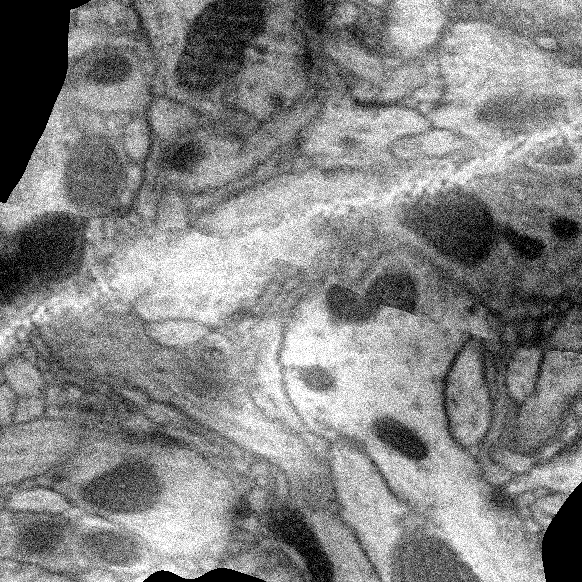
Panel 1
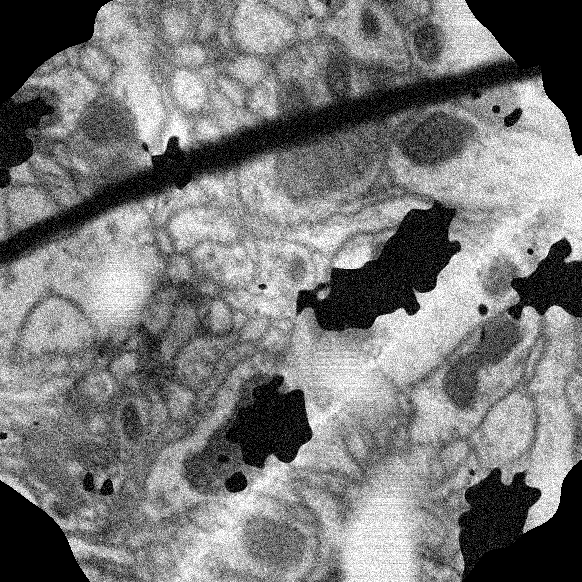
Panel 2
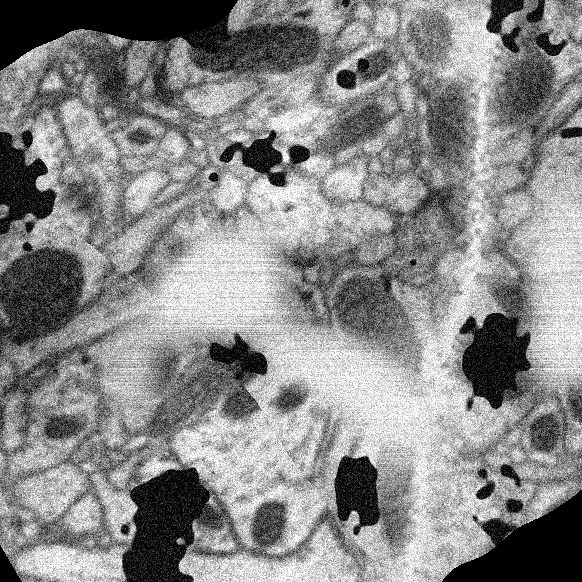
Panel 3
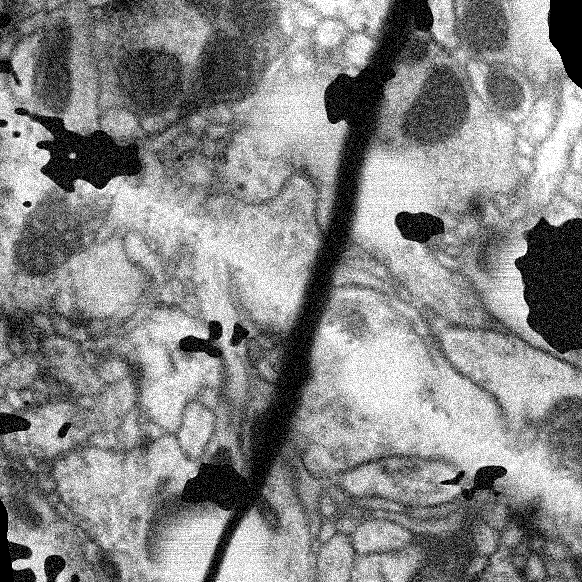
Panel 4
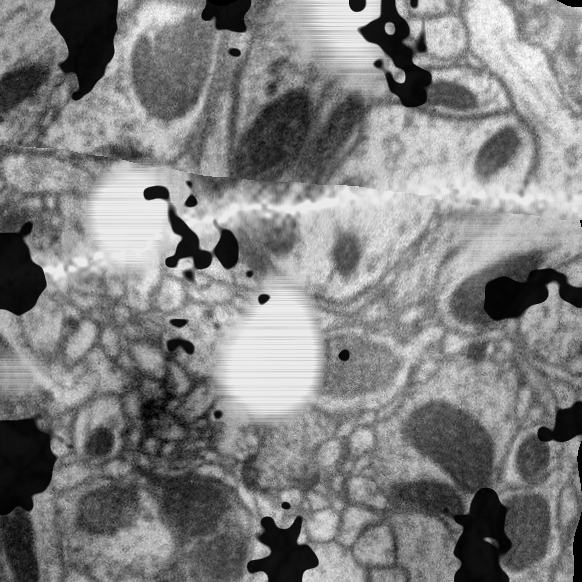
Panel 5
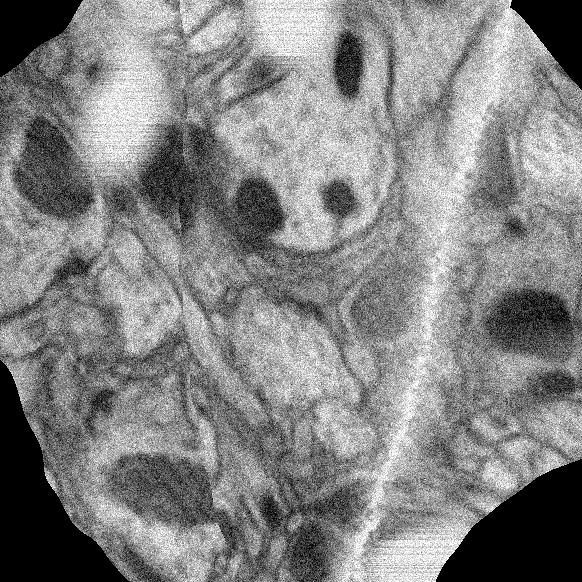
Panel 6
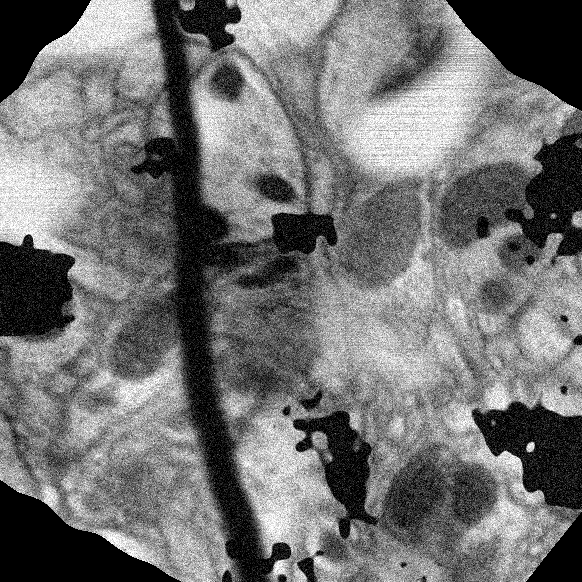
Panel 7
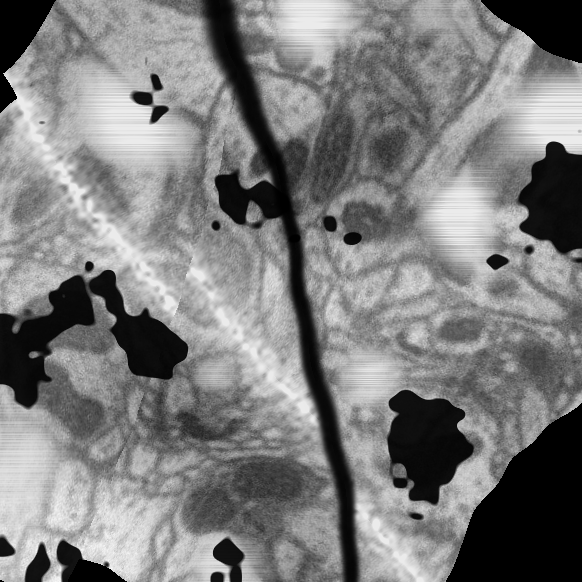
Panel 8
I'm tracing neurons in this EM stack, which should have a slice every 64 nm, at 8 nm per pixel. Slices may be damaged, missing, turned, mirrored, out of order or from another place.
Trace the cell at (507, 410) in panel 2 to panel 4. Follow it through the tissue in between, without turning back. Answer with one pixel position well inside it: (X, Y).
(379, 535)

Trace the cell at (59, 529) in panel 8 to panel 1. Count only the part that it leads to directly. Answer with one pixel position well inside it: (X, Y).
(0, 403)

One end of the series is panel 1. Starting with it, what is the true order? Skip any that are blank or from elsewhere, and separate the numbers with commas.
1, 4, 6, 5, 3, 8, 7, 2

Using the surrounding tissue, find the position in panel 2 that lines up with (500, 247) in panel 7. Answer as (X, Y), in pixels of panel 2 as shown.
(340, 91)

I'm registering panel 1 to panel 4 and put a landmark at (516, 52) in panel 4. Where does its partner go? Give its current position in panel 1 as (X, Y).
(74, 563)

